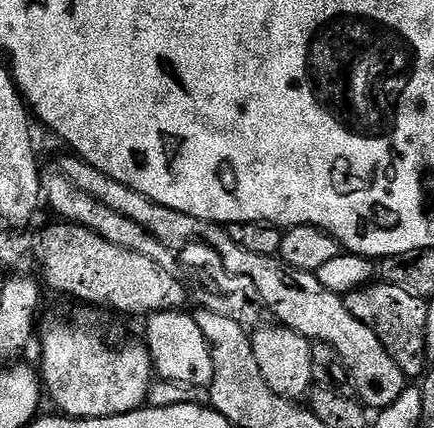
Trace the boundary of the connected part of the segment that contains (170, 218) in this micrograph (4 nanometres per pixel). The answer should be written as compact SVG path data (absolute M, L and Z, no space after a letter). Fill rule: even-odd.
M68 157L60 159L61 170L83 192L95 196L125 218L135 220L135 224L143 224L143 228L147 228L151 236L167 244L167 248L180 252L189 243L204 242L209 245L223 258L228 272L234 273L235 276L245 276L255 282L264 309L269 314L273 313L277 317L274 319L280 325L287 326L316 343L333 346L333 350L344 358L345 367L349 371L349 382L357 389L355 394L362 406L373 412L386 410L391 404L395 404L395 400L399 400L401 393L407 389L405 373L391 356L377 331L353 316L345 306L344 297L328 291L316 274L291 268L277 256L259 256L255 252L247 252L247 248L239 248L239 244L231 240L224 225L204 222L175 208L155 204L147 196L135 192L127 184L119 184L81 158Z

